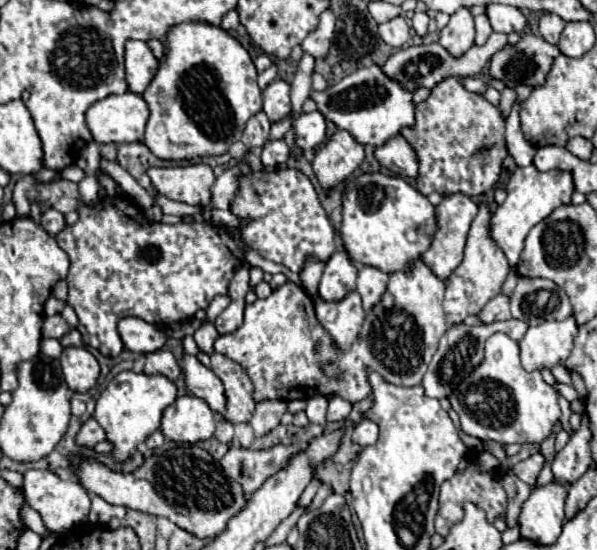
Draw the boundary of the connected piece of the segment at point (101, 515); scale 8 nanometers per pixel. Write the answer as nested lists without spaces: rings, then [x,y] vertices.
[[[88,493],[90,495],[90,501],[92,501],[92,509],[90,509],[90,515],[88,515],[88,521],[90,525],[98,525],[98,527],[106,527],[110,523],[112,517],[118,517],[122,519],[126,515],[126,509],[124,507],[116,507],[116,505],[110,505],[106,503],[102,497],[98,497],[96,493]]]

